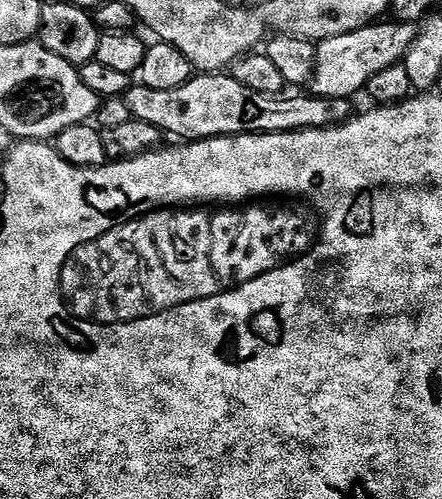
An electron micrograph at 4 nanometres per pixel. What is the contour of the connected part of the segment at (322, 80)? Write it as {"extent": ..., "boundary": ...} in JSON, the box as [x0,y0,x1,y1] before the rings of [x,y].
{"extent":[311,20,417,99],"boundary":[[[378,20],[355,32],[320,39],[316,43],[317,59],[311,83],[312,93],[324,98],[352,99],[353,94],[360,90],[362,93],[368,87],[371,76],[383,72],[383,68],[398,65],[415,40],[417,26],[412,22],[385,21]]]}

